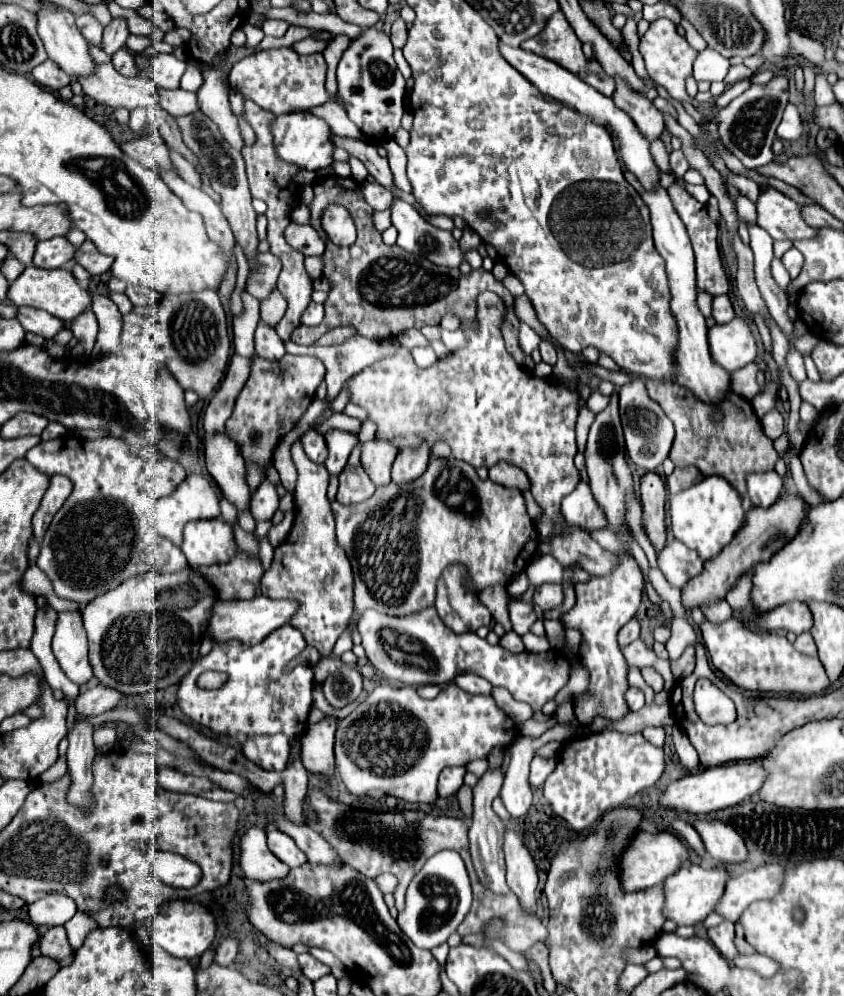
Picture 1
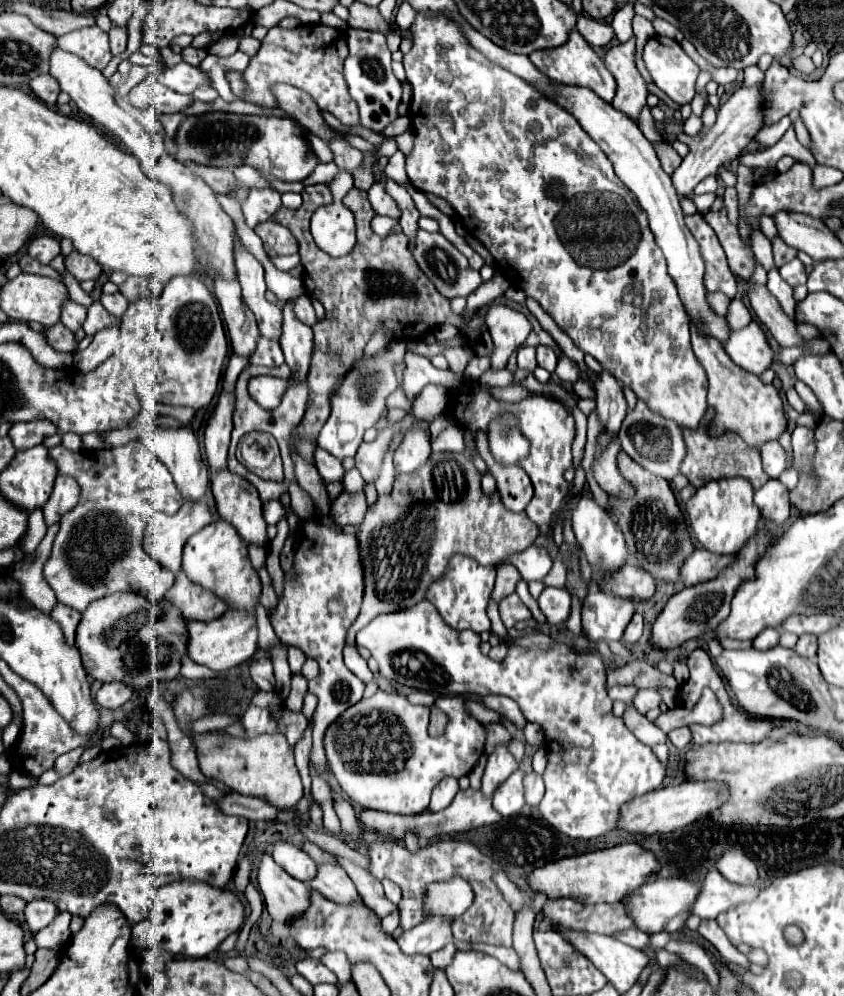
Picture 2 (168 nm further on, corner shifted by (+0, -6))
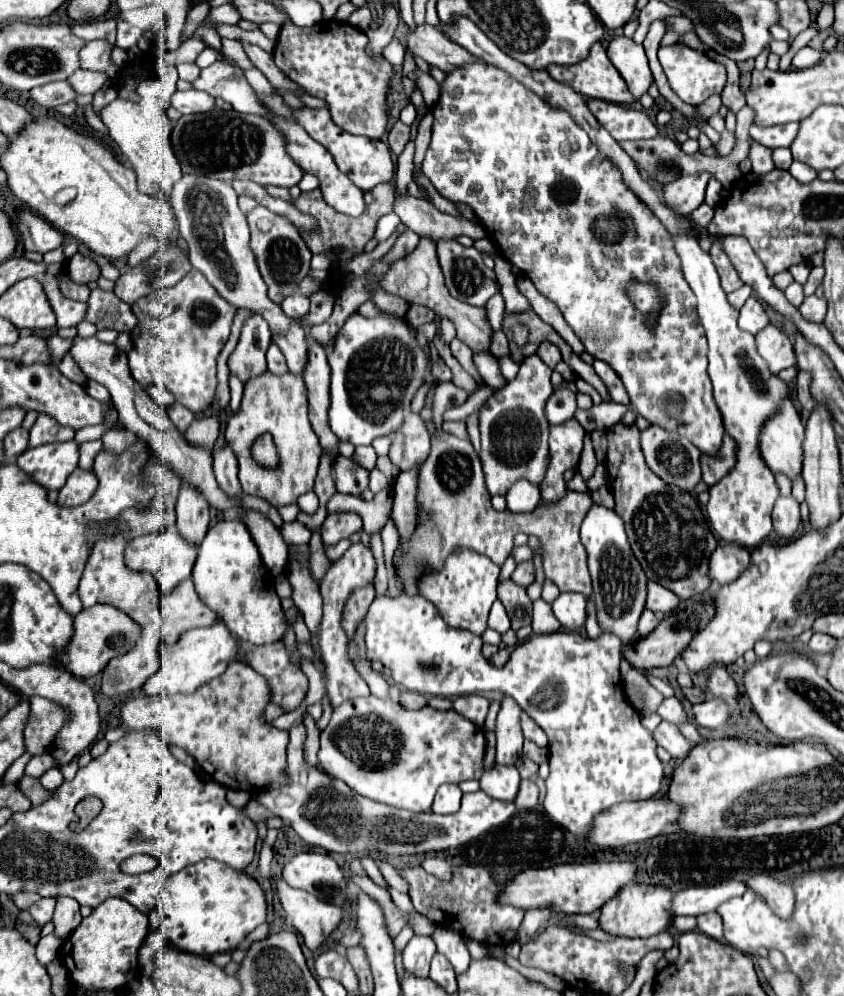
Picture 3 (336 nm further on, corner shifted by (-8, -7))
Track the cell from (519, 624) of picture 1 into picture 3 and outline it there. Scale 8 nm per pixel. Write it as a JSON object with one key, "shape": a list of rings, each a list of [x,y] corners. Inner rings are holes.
{"shape":[[[503,580],[497,584],[497,598],[503,602],[503,606],[511,618],[513,630],[519,630],[521,626],[531,624],[531,600],[523,586],[519,586],[511,580]]]}

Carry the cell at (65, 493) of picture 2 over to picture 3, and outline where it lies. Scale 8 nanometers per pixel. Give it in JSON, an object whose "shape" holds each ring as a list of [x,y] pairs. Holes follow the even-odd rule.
{"shape":[[[77,468],[67,484],[59,490],[59,498],[57,498],[57,504],[59,506],[79,506],[79,504],[85,504],[97,490],[97,476],[93,474],[93,470],[83,470],[83,468]]]}

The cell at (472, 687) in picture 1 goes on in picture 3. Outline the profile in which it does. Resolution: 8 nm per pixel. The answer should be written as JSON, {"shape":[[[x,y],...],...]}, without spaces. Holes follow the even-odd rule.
{"shape":[[[527,714],[521,716],[521,726],[523,726],[523,736],[531,742],[535,742],[539,748],[547,748],[547,736],[543,734],[543,730],[539,726],[535,726],[535,722],[531,718],[527,718]]]}

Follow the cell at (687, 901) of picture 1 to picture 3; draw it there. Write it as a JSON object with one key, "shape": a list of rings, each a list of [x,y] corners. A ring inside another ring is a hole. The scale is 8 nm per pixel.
{"shape":[[[627,884],[611,902],[605,902],[599,908],[599,928],[613,936],[627,938],[649,938],[667,928],[671,928],[671,898],[673,894],[663,886],[647,886],[647,884]]]}

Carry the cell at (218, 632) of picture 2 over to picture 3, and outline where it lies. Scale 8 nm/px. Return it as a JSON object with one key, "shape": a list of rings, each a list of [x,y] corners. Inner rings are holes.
{"shape":[[[217,622],[209,628],[187,630],[187,634],[179,636],[175,644],[159,644],[159,670],[147,678],[141,690],[147,696],[165,696],[165,694],[191,694],[203,684],[211,682],[219,674],[225,672],[227,664],[237,654],[237,640],[231,636],[223,622]]]}

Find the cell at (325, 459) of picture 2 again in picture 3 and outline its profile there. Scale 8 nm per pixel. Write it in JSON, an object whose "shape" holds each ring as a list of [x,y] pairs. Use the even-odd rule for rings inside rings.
{"shape":[[[337,456],[333,464],[333,478],[337,492],[361,496],[363,490],[369,486],[369,470],[359,466],[357,462],[351,462],[351,458]]]}

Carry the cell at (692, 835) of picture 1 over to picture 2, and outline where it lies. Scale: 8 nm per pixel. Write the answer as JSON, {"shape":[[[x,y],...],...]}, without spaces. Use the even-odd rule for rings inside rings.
{"shape":[[[717,869],[707,871],[701,893],[693,905],[693,915],[701,919],[717,919],[719,913],[753,901],[761,893],[761,885],[735,885],[727,881]]]}

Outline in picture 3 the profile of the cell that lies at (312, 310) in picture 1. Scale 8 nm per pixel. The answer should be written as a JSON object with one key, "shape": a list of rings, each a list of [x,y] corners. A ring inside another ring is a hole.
{"shape":[[[293,294],[293,296],[287,296],[283,302],[281,302],[281,308],[287,316],[291,318],[301,318],[309,312],[309,298],[307,296],[299,296],[299,294]]]}

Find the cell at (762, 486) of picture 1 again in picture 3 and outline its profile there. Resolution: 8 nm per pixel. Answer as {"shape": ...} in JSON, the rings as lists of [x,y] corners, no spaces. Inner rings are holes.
{"shape":[[[779,496],[773,508],[773,530],[781,538],[791,538],[797,532],[799,524],[801,524],[801,516],[799,516],[797,500],[793,496],[789,498]]]}

